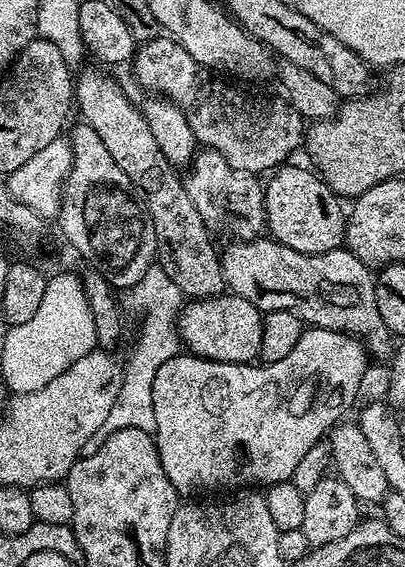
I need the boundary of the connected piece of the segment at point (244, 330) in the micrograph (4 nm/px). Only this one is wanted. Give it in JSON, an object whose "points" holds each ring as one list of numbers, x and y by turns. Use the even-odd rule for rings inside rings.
{"points":[[224,291,218,296,188,300,179,310,177,328,186,352,210,361,242,365,254,362,259,356,263,319,264,314,253,307,249,299,241,299,236,293]]}

